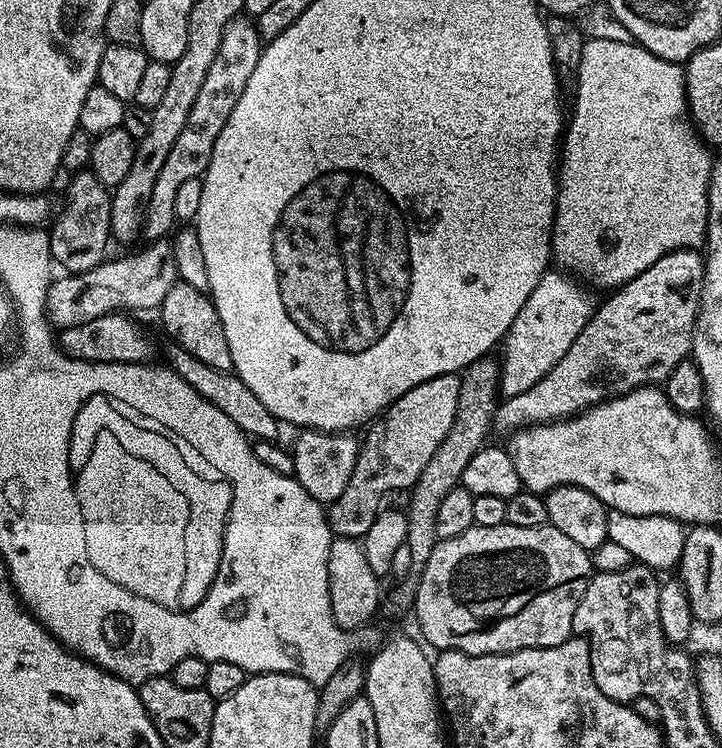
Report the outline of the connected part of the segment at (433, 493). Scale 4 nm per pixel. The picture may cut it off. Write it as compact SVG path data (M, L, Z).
M494 358L476 360L459 373L461 389L458 397L457 413L454 415L453 425L450 432L446 434L445 440L434 451L434 456L422 470L415 485L410 489L412 497L408 500L408 517L406 538L410 546L412 572L418 574L430 562L430 554L434 554L434 546L441 541L438 534L438 505L442 498L450 494L460 484L462 470L470 458L479 448L485 447L488 431L491 433L494 428L496 410L502 399L500 389L500 368L501 361Z

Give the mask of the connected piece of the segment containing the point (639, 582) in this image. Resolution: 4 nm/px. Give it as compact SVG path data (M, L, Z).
M633 562L627 568L622 570L614 570L613 572L596 572L592 579L588 582L588 589L582 598L582 602L578 606L578 610L574 614L573 633L584 639L588 643L591 656L591 672L594 674L595 685L602 690L602 694L606 694L612 700L620 703L631 704L639 697L648 697L656 700L659 708L663 708L664 704L672 704L672 708L680 708L680 716L701 716L704 713L704 703L700 698L700 687L697 684L695 661L693 657L689 657L683 647L671 645L665 638L664 631L661 626L661 619L658 613L658 594L660 593L661 581L656 580L657 573L649 567L645 567L639 562Z

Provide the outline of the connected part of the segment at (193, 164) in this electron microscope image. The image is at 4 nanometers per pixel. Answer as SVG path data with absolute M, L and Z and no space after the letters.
M247 15L235 16L225 26L218 46L218 54L214 54L214 60L206 74L206 82L198 90L192 113L188 118L188 125L182 130L178 142L174 142L174 150L170 150L170 155L162 166L162 174L158 174L158 178L154 181L154 194L150 194L150 206L144 219L142 236L145 241L160 240L164 235L167 237L177 227L174 198L184 183L201 179L210 166L210 158L214 144L218 142L218 134L222 134L222 126L226 126L234 106L238 106L238 98L242 98L242 90L246 90L246 82L250 82L250 74L254 66L258 66L261 51L260 34L256 30L255 23Z

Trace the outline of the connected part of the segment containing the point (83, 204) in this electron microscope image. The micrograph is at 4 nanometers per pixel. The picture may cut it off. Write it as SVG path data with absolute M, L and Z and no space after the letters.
M81 170L70 179L68 200L64 212L52 228L49 229L49 244L55 263L71 275L91 272L107 257L106 248L111 243L112 227L110 210L112 209L111 191L98 182L97 176L90 170Z

